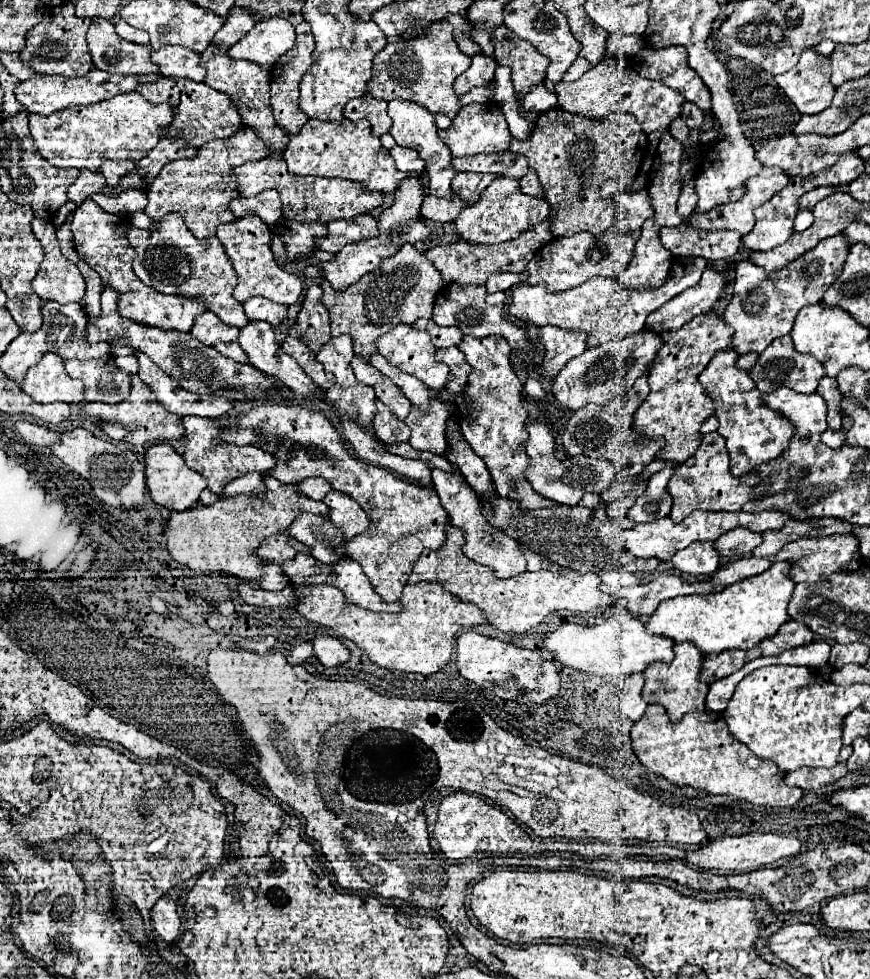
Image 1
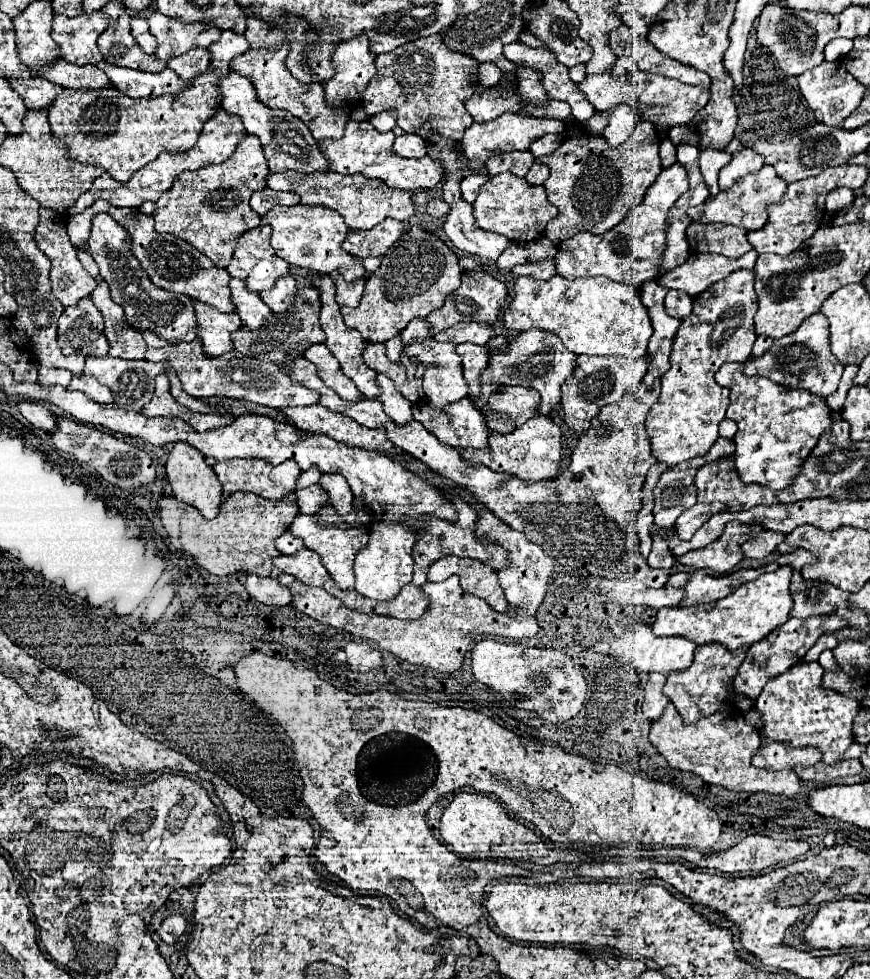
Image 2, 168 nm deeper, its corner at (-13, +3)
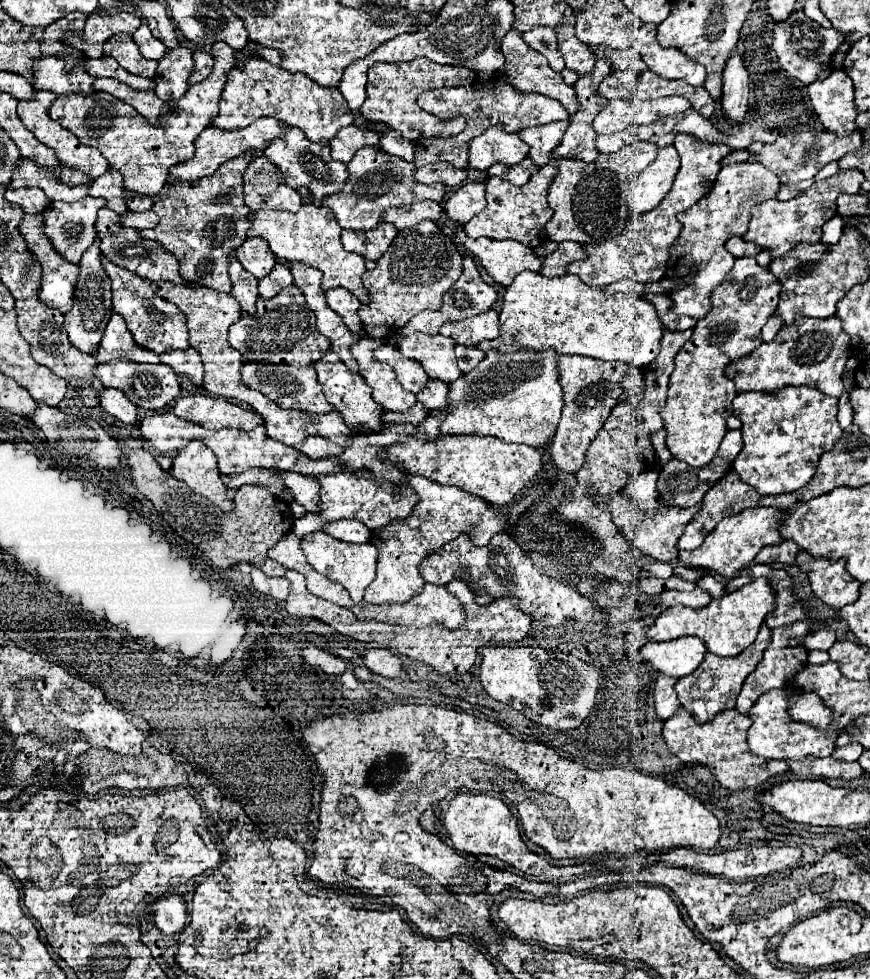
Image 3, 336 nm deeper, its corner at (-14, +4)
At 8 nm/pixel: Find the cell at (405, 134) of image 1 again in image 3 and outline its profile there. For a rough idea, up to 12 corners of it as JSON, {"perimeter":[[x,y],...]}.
{"perimeter":[[465,236],[457,240],[491,278],[509,286],[523,270],[539,272],[541,258],[515,240]]}

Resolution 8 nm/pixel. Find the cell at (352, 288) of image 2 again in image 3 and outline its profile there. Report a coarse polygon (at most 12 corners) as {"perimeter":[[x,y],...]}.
{"perimeter":[[331,288],[327,304],[351,332],[363,336],[359,300],[345,288]]}

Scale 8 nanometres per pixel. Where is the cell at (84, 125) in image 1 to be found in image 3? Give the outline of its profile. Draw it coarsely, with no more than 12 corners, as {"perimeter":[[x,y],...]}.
{"perimeter":[[229,44],[211,76],[165,102],[159,126],[107,92],[57,96],[49,116],[97,148],[137,194],[217,116]]}

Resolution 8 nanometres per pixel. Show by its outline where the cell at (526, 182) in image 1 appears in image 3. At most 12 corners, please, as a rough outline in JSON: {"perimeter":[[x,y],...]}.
{"perimeter":[[569,122],[521,130],[537,168],[553,158]]}

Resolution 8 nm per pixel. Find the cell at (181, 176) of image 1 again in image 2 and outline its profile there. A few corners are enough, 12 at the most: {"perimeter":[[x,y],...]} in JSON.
{"perimeter":[[258,137],[230,161],[182,173],[156,201],[158,233],[226,269],[260,225],[266,187]]}

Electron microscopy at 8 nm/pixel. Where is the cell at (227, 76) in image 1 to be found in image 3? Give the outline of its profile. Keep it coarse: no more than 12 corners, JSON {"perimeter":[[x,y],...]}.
{"perimeter":[[287,128],[263,156],[313,204],[339,192],[347,166]]}

